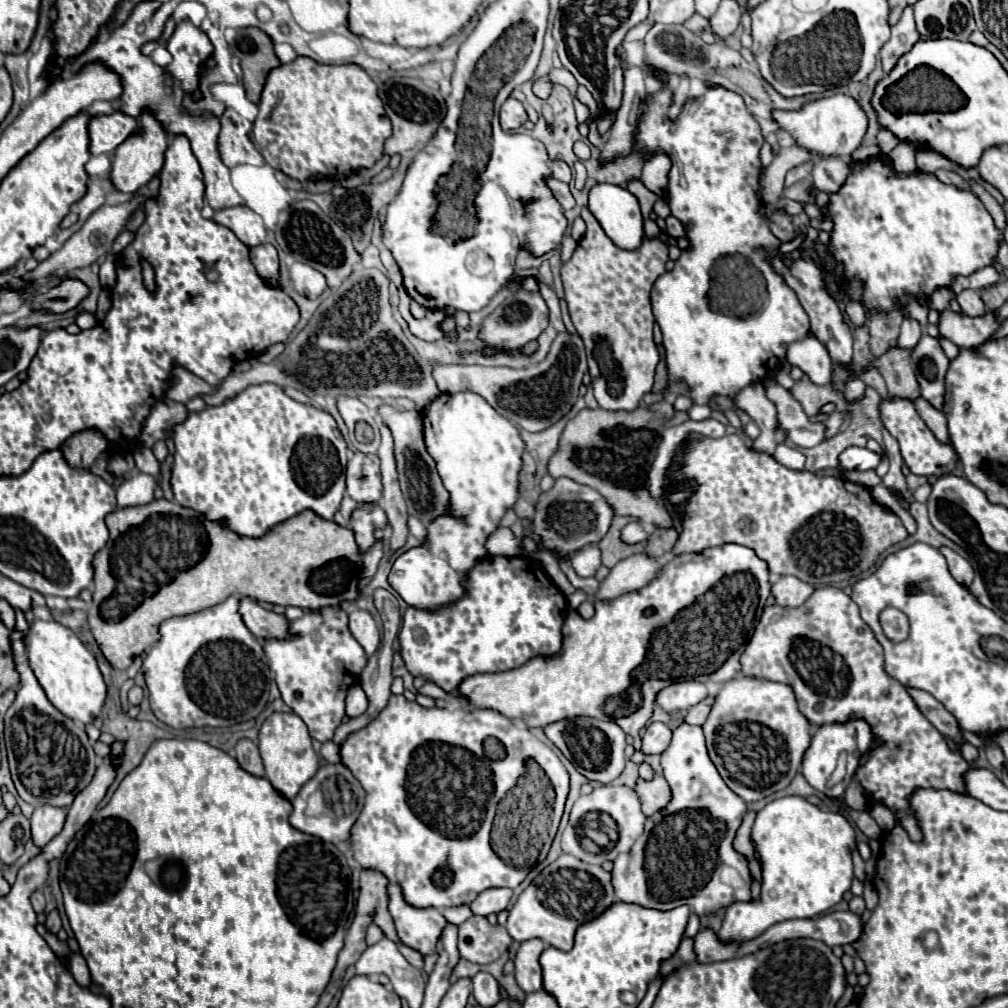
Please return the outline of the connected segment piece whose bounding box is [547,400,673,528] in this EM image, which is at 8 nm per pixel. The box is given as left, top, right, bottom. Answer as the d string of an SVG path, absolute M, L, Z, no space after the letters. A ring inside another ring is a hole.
M665 400L651 406L637 406L631 412L609 412L601 408L581 410L565 424L559 446L549 458L547 472L553 478L565 476L591 486L607 498L617 516L639 518L647 528L673 528L673 518L667 508L653 500L647 490L647 472L661 440L661 430L671 416L673 406Z

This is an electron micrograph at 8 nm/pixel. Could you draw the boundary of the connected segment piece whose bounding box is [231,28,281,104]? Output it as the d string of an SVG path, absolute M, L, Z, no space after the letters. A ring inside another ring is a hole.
M243 28L235 32L235 40L231 42L231 52L241 58L241 68L243 68L241 82L245 86L247 98L253 104L259 104L267 74L273 68L281 66L279 58L273 52L273 40L259 28ZM261 62L263 62L263 68L261 68Z

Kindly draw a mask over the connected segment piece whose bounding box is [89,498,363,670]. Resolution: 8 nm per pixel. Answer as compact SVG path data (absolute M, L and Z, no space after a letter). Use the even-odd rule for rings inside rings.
M163 498L145 506L119 508L107 514L105 524L111 538L107 544L109 550L101 550L93 562L95 590L89 608L89 626L99 650L117 670L127 670L135 656L159 640L157 628L163 620L201 612L223 602L231 594L243 594L257 602L297 606L303 610L355 602L355 598L361 596L359 574L363 572L363 566L353 530L343 528L333 520L319 518L313 510L305 510L277 524L263 538L237 536L219 522L209 522L203 514ZM99 568L107 568L105 574L99 574Z

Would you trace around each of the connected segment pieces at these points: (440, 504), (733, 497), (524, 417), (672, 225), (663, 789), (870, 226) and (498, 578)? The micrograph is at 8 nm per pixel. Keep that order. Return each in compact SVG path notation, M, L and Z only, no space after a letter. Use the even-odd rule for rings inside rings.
M381 406L379 416L385 420L385 424L391 428L395 438L395 458L397 458L397 470L399 470L399 482L401 492L407 502L407 510L411 516L419 518L423 524L435 522L435 518L443 514L451 514L451 502L447 488L443 486L443 480L439 478L439 472L435 468L435 460L427 452L427 444L423 442L423 420L417 416L415 410L403 412L395 406Z
M727 434L717 440L703 438L699 442L689 442L685 458L673 476L671 490L681 492L671 492L667 502L681 518L683 528L673 548L675 554L701 552L725 542L737 542L753 548L757 556L769 564L771 574L791 574L815 586L851 580L867 572L887 548L909 536L901 518L875 502L869 488L839 476L817 476L807 470L789 470L775 462L773 456L747 448L737 434Z
M559 332L557 338L553 340L549 354L541 362L529 368L513 370L513 368L483 368L483 366L461 366L461 364L433 368L433 376L443 394L455 394L455 392L479 394L501 416L505 416L507 420L529 432L539 432L549 428L571 410L571 406L579 396L579 388L585 372L587 372L587 362L585 362L583 340L571 332Z
M669 216L667 220L667 234L669 234L669 238L683 238L685 236L685 226L675 218L675 216Z
M646 755L644 762L651 766L654 776L651 780L637 778L637 784L633 790L635 790L635 794L639 794L643 814L651 816L667 806L667 802L671 800L671 790L662 775L660 755Z
M875 156L865 164L857 164L843 186L829 194L827 212L833 220L827 250L835 262L843 266L843 278L837 280L837 284L851 280L863 282L861 304L869 312L877 310L887 314L891 310L903 310L901 304L897 304L903 296L929 298L935 290L949 288L957 276L971 276L985 266L993 266L999 244L1003 242L1003 230L995 226L991 214L971 190L943 184L935 174L921 170L899 176L887 156Z
M485 556L467 572L463 590L463 598L439 610L407 608L399 644L413 676L423 676L445 692L453 692L469 676L513 670L535 656L559 652L567 600L535 560Z

